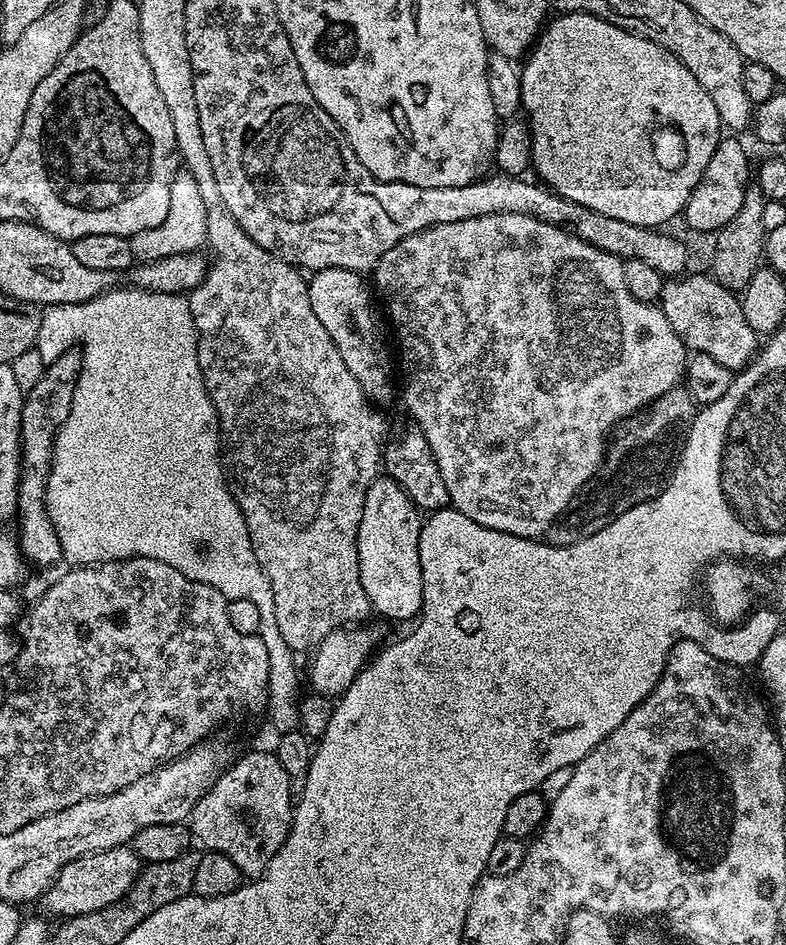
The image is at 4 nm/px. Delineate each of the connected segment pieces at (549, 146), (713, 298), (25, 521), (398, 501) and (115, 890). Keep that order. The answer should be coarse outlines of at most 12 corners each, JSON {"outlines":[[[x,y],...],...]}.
{"outlines":[[[589,12],[520,68],[531,167],[606,218],[683,213],[722,125]],[[711,275],[667,281],[658,307],[692,352],[732,373],[760,340]],[[64,350],[25,395],[18,539],[25,561],[61,559],[44,505],[52,447],[84,357]],[[377,475],[358,526],[362,590],[419,617],[421,509]],[[130,846],[74,858],[42,897],[52,916],[102,910],[134,886]]]}

